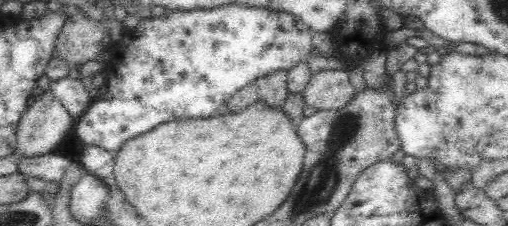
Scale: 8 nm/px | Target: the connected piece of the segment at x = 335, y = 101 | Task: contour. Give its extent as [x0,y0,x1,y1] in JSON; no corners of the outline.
[302,70,357,110]

